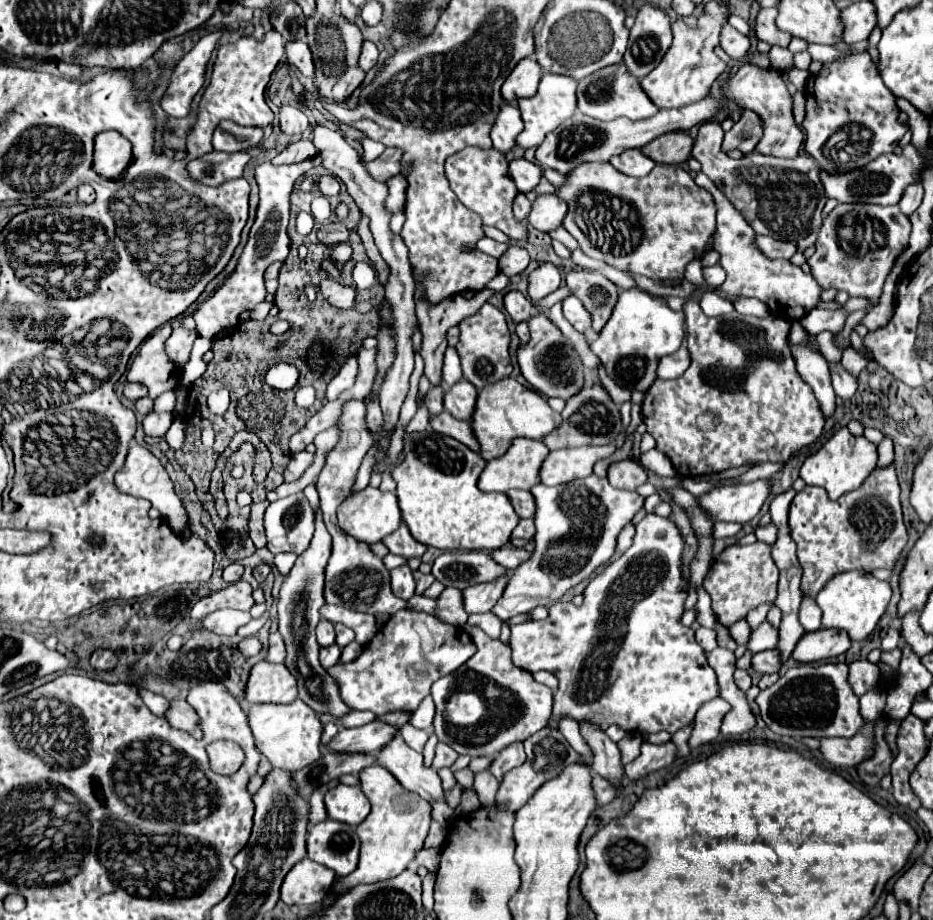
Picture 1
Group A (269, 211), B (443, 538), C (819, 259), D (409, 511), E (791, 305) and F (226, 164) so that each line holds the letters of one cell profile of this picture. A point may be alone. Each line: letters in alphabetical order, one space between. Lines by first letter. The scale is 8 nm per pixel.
A
B D
C
E
F

